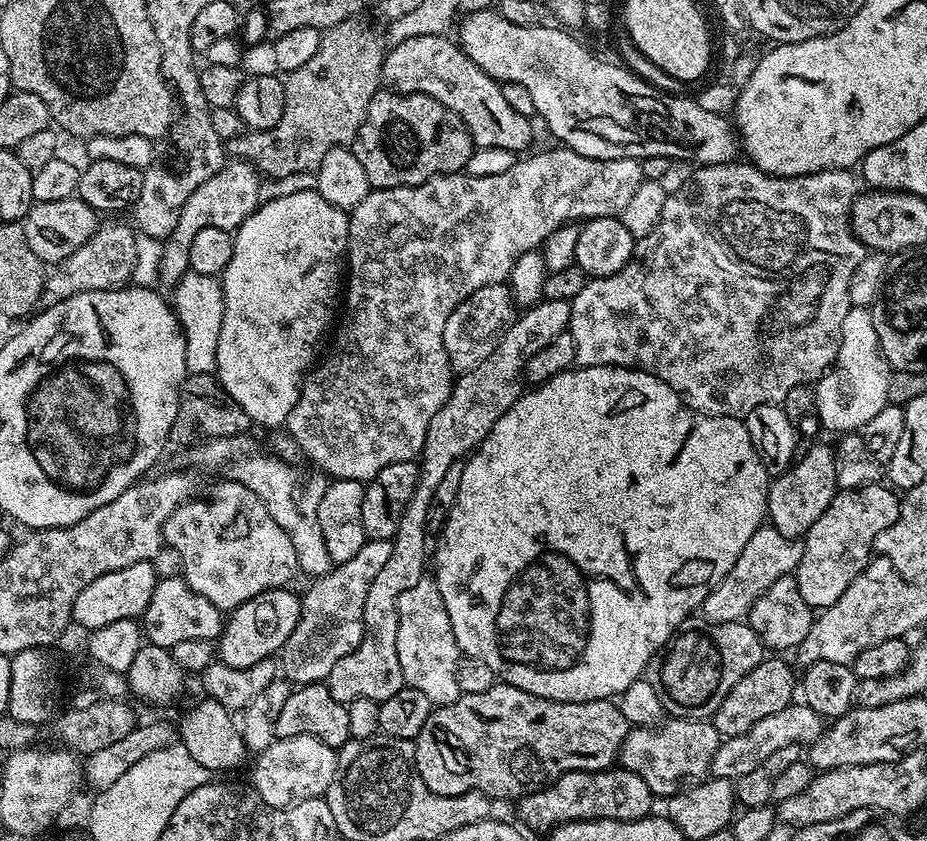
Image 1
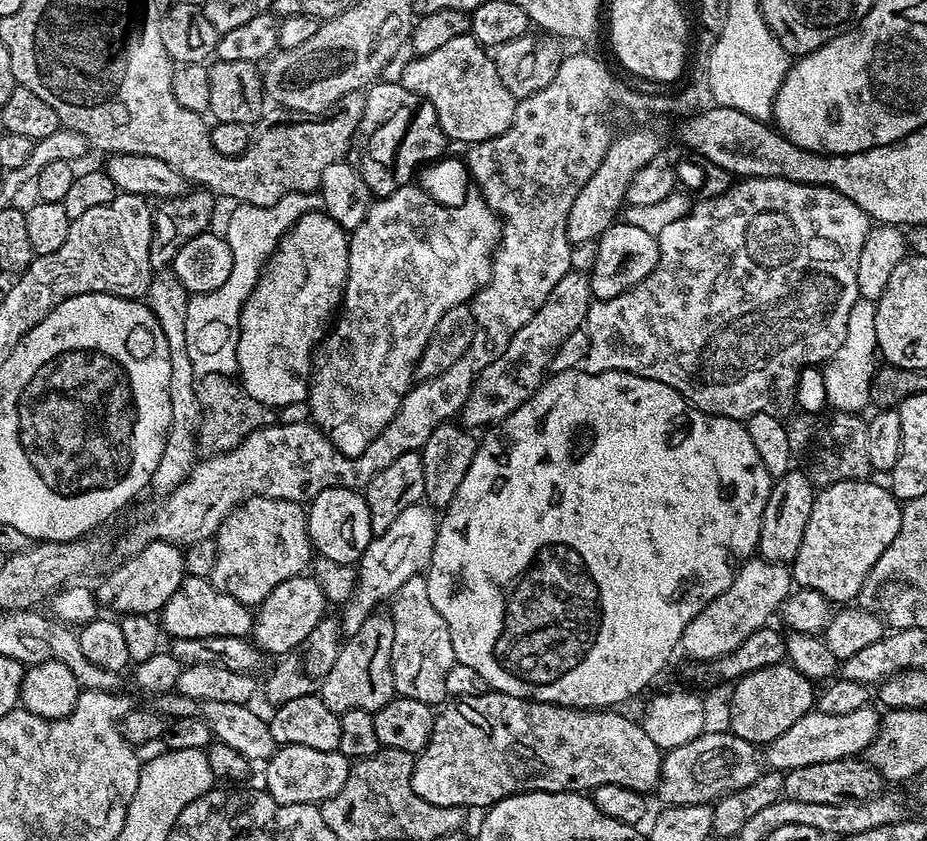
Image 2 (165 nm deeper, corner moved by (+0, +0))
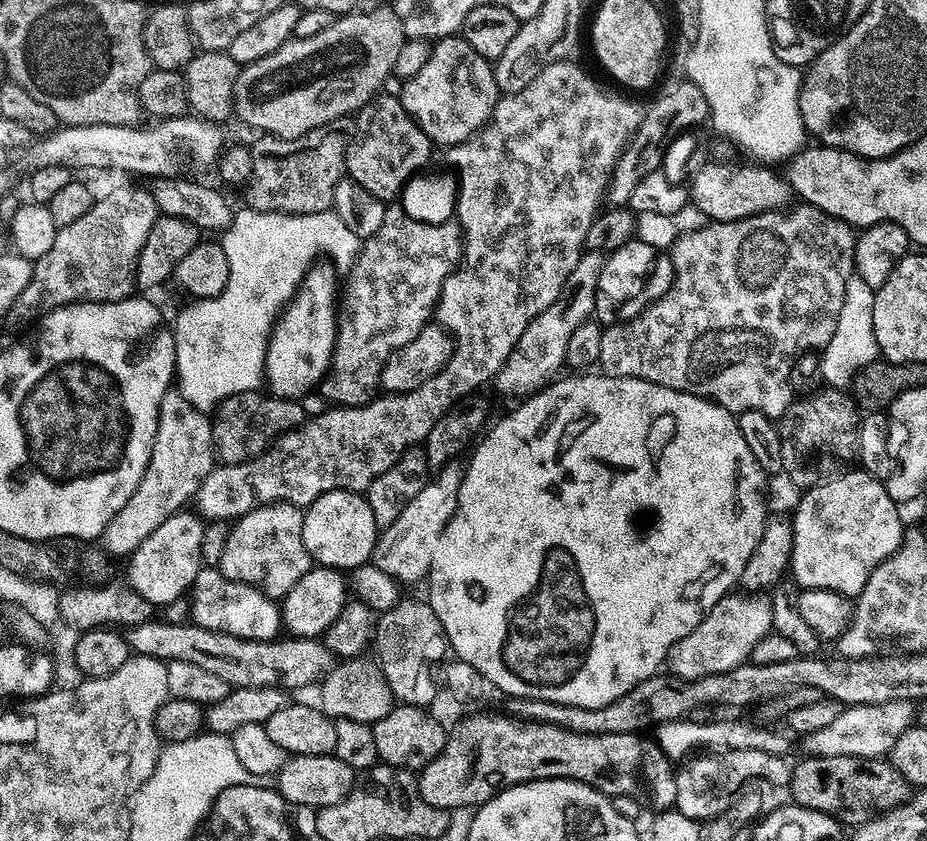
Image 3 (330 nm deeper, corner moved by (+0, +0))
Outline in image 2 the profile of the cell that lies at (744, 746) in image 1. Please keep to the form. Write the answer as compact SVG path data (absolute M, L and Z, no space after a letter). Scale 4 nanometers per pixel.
M869 706L854 710L854 714L822 714L811 710L784 734L779 734L770 743L763 745L762 760L769 769L781 774L798 766L814 766L814 762L834 762L847 756L859 757L868 747L880 728L881 713Z

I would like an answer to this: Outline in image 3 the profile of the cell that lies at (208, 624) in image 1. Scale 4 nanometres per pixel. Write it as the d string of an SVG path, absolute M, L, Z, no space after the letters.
M204 566L190 589L191 619L199 628L225 632L243 640L275 640L282 632L282 608L255 584L234 582L221 574L219 567Z

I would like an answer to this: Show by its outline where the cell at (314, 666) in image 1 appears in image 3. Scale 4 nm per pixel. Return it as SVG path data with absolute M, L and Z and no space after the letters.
M449 462L429 479L425 488L418 490L417 496L410 498L406 510L394 518L389 528L377 535L376 549L372 552L371 563L378 566L386 574L390 574L401 585L407 586L415 580L423 581L428 575L430 558L434 558L434 549L438 547L438 538L442 538L442 530L450 522L456 509L460 487L464 481L464 468Z

